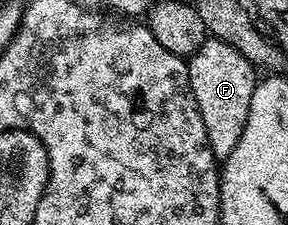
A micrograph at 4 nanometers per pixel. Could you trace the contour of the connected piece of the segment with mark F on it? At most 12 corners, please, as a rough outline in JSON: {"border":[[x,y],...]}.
{"border":[[207,38],[187,63],[218,161],[247,126],[258,73]]}

